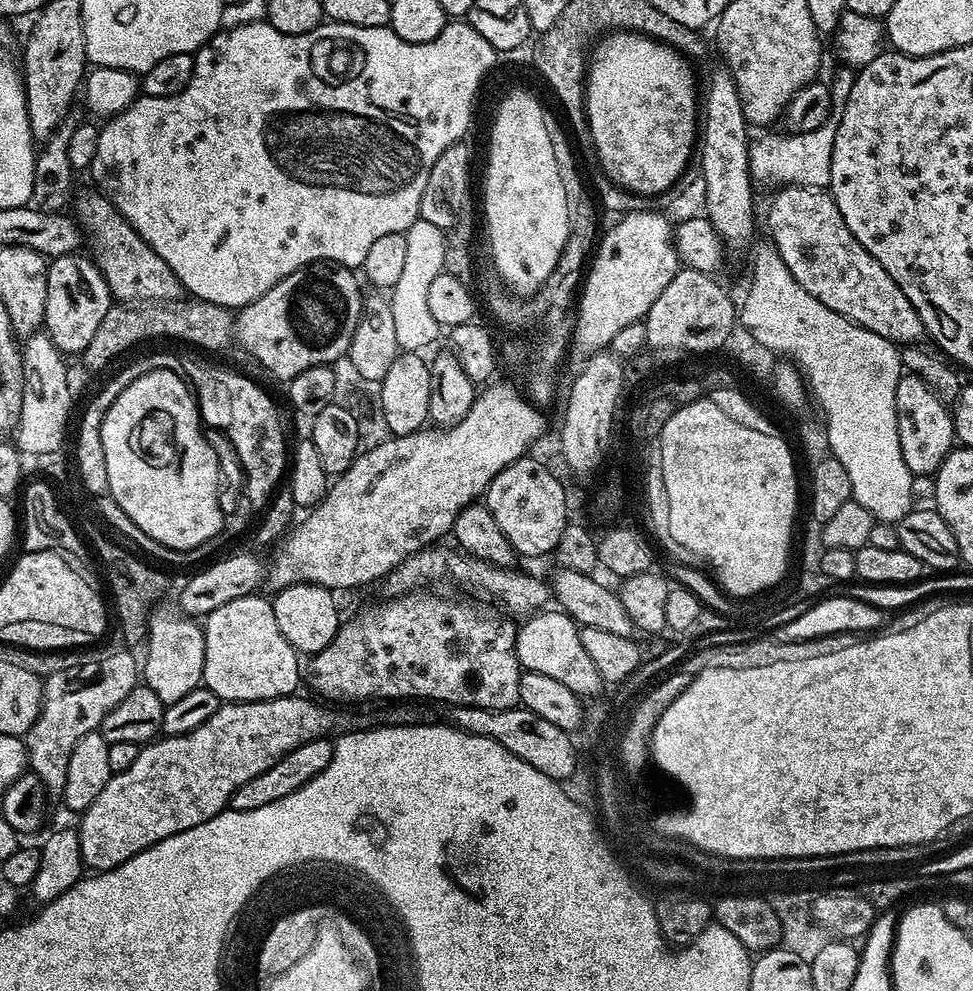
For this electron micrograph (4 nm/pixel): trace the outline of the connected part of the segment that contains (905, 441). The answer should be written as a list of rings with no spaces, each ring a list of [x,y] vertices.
[[[904,374],[896,387],[894,406],[898,418],[898,442],[902,446],[902,458],[906,458],[906,466],[912,471],[913,477],[931,477],[956,444],[949,405],[925,380],[913,374]]]

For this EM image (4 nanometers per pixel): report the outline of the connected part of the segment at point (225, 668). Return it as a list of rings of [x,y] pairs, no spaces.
[[[260,595],[234,598],[234,602],[226,602],[226,606],[218,606],[203,617],[206,658],[202,684],[221,702],[245,704],[273,700],[293,695],[302,684],[301,657],[294,646],[282,638],[271,599]]]

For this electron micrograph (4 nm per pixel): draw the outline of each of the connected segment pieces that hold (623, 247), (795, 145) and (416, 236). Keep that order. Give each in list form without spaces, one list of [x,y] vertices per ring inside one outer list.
[[[660,210],[629,212],[621,215],[617,219],[620,221],[605,236],[603,233],[599,237],[598,247],[587,269],[588,281],[585,284],[583,281],[578,296],[580,309],[574,315],[571,359],[583,362],[589,360],[595,352],[605,351],[624,327],[648,315],[658,294],[670,286],[670,278],[674,278],[680,271],[682,265],[676,253],[676,245],[672,242],[674,224],[664,215]]]
[[[833,110],[826,122],[813,132],[797,132],[783,134],[784,136],[764,136],[761,140],[753,139],[748,150],[748,161],[752,171],[752,179],[757,185],[772,184],[771,186],[795,186],[798,188],[828,188],[830,182],[830,162],[834,150],[834,138],[840,121],[839,111]]]
[[[419,218],[405,232],[406,257],[402,276],[390,290],[389,304],[394,319],[401,351],[425,351],[424,348],[434,343],[442,334],[440,324],[436,323],[434,314],[427,305],[427,291],[437,274],[443,271],[445,264],[445,231],[425,219]]]

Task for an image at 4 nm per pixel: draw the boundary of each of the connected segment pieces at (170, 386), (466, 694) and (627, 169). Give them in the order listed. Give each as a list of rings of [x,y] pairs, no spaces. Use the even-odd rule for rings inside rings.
[[[163,368],[162,370],[150,370],[150,374],[142,374],[138,378],[134,378],[134,382],[130,382],[130,386],[126,386],[126,390],[122,390],[122,394],[118,394],[118,398],[114,398],[110,410],[106,410],[106,414],[102,418],[102,450],[106,454],[106,478],[110,481],[108,496],[114,502],[118,502],[118,506],[122,506],[122,510],[126,510],[130,522],[134,522],[134,526],[138,526],[138,530],[150,534],[150,538],[162,542],[162,546],[170,546],[174,550],[182,550],[183,552],[194,546],[202,546],[202,542],[221,535],[226,528],[226,513],[220,508],[222,481],[218,458],[214,454],[210,442],[204,436],[200,416],[202,417],[202,412],[197,405],[189,381],[180,372],[171,372]]]
[[[417,590],[406,592],[402,596],[384,598],[381,604],[372,604],[369,608],[361,610],[357,616],[352,616],[343,621],[336,636],[326,646],[326,650],[315,653],[312,660],[306,664],[306,684],[309,684],[315,695],[329,696],[332,700],[384,700],[380,702],[416,702],[412,700],[441,700],[447,706],[459,706],[461,708],[493,708],[494,710],[506,710],[515,708],[520,704],[520,674],[521,667],[516,657],[516,629],[517,625],[511,619],[503,615],[495,616],[488,607],[480,602],[468,600],[447,600],[444,596],[435,596],[432,590]]]
[[[609,32],[595,45],[591,53],[590,63],[586,68],[586,111],[588,113],[587,123],[593,134],[593,146],[596,147],[596,155],[602,172],[615,184],[627,188],[629,192],[658,197],[684,175],[685,168],[692,159],[694,149],[698,144],[698,92],[696,96],[696,80],[692,77],[691,66],[693,67],[676,49],[658,40],[652,40],[649,36],[643,36],[641,32]]]

